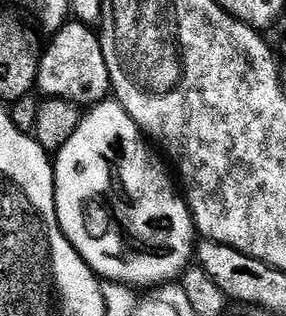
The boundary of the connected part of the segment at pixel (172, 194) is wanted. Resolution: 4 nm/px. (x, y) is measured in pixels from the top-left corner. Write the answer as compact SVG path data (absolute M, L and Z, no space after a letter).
M105 100L81 117L74 136L66 140L54 158L56 215L69 244L101 279L131 288L175 283L193 261L194 247L198 242L196 221L192 219L188 203L169 167L152 158L151 148L136 121L125 112L119 101Z

